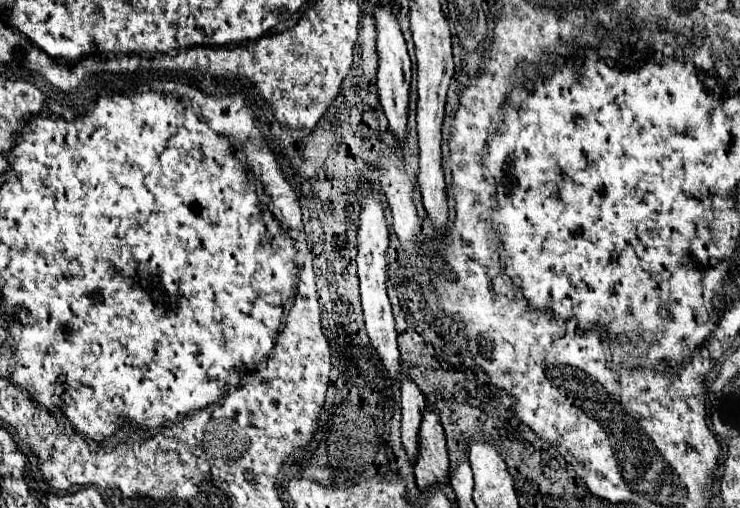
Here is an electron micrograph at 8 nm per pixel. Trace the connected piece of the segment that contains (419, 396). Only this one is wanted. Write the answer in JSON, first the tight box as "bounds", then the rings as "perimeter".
{"bounds":[401,377,427,459],"perimeter":[[[405,377],[401,381],[401,407],[403,407],[401,439],[411,459],[417,457],[417,431],[419,431],[425,405],[427,405],[425,395],[417,387],[417,383],[413,383],[411,377]]]}

